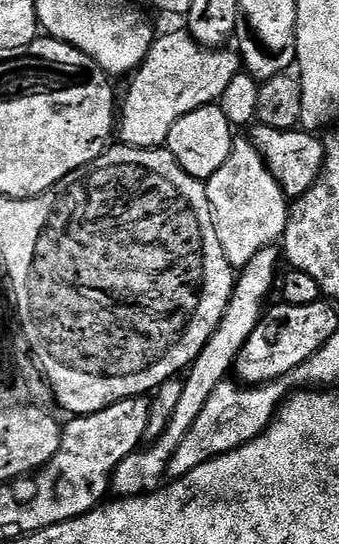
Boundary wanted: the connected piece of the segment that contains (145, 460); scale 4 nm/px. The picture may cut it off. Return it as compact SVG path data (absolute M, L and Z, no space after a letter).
M264 249L256 252L248 263L242 264L240 271L243 272L234 280L230 299L226 303L223 315L219 318L219 323L215 326L215 331L208 337L207 343L200 349L198 355L195 356L194 363L186 372L188 375L187 380L183 383L183 392L180 393L175 407L173 403L173 410L170 412L167 426L163 428L163 434L152 442L155 444L148 451L143 451L144 449L130 451L111 472L109 484L111 483L116 496L142 495L152 490L167 475L167 463L171 459L172 453L175 452L177 445L181 443L185 433L196 420L205 401L209 401L213 389L217 389L219 384L228 378L235 356L243 347L244 341L251 336L253 329L259 324L259 320L263 318L265 304L268 302L268 300L266 301L267 294L273 291L277 283L275 266L278 263L281 263L280 252L275 249Z

